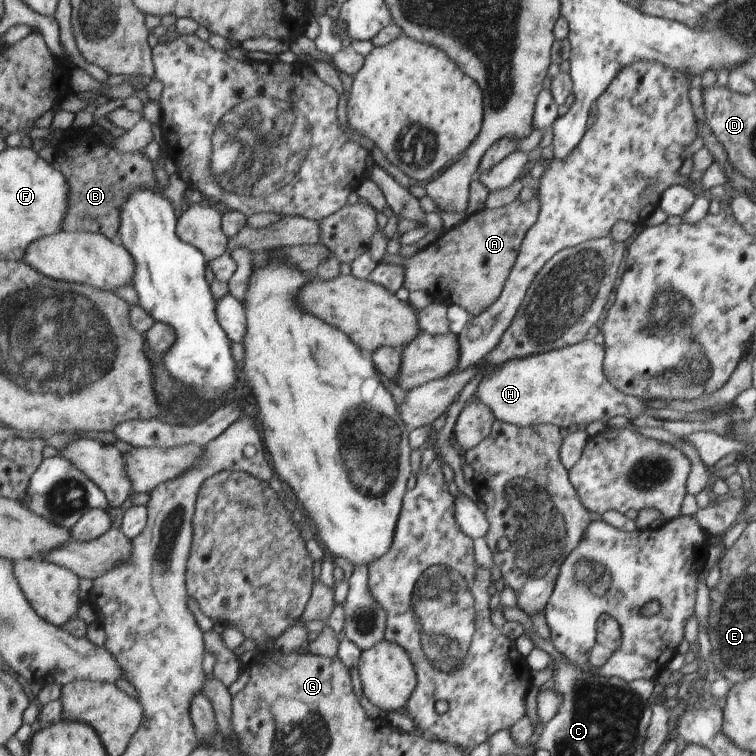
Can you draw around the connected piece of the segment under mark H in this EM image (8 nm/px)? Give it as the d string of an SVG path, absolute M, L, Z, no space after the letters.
M582 340L538 355L512 359L483 377L476 386L475 396L491 408L498 421L516 427L549 423L566 429L587 426L590 422L606 422L613 416L631 421L644 414L648 399L628 395L611 384L601 372L601 358L605 358L603 349L595 342Z

